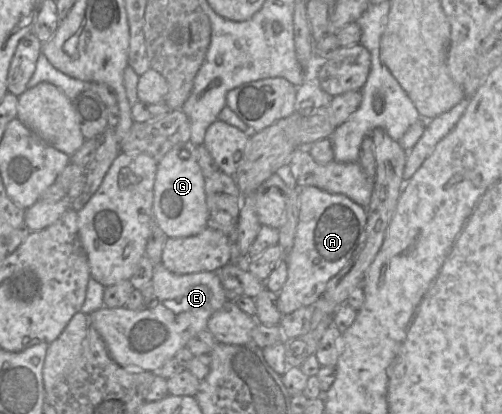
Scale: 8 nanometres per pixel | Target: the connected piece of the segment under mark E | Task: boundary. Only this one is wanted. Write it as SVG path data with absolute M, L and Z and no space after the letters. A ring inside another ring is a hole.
M160 262L154 265L152 285L154 299L140 309L104 306L90 314L90 326L102 336L112 359L131 371L157 372L193 336L208 330L208 320L227 301L216 272L175 274Z

